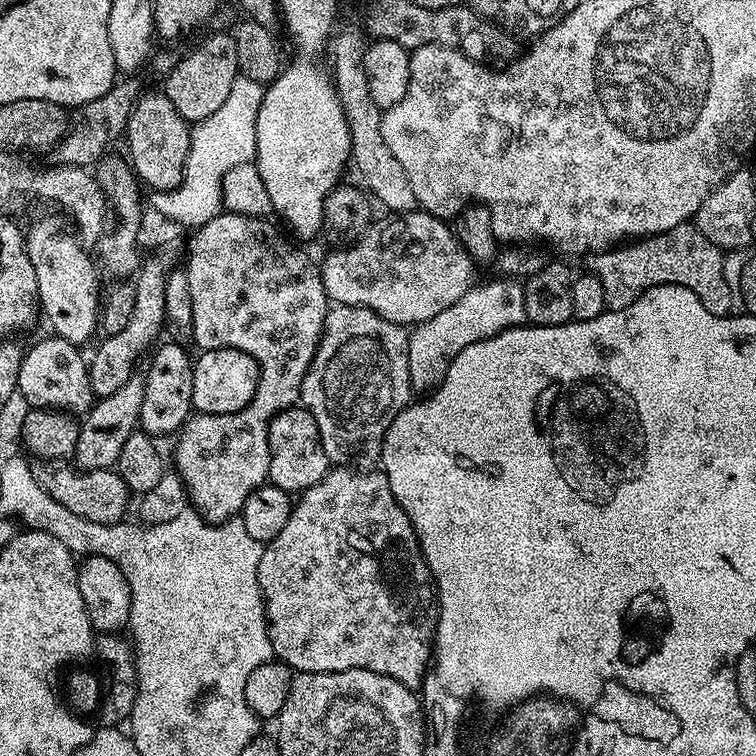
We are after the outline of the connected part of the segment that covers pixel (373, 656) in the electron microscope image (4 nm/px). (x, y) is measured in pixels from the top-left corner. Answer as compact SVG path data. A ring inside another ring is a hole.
M332 466L322 479L305 492L299 493L293 503L292 513L272 540L263 545L264 553L256 577L260 579L260 592L264 595L264 618L268 621L268 637L272 643L275 659L296 672L341 672L342 670L370 670L402 682L408 688L419 689L434 656L437 609L434 607L434 585L428 563L420 553L416 531L402 506L390 490L390 482L383 471L355 472L352 466Z

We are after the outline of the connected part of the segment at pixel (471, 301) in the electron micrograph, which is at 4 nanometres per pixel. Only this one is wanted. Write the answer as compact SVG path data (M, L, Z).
M516 278L499 279L489 284L477 283L466 294L462 294L454 306L446 306L442 314L434 314L434 318L411 329L408 337L408 365L413 393L428 394L439 388L446 378L446 370L450 370L450 362L454 362L454 358L458 358L466 346L497 336L507 328L523 325L528 320L523 283Z

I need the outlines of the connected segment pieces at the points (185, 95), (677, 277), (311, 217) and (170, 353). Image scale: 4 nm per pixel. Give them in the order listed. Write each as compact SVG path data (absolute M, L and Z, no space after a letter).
M227 31L216 32L201 48L194 49L189 56L181 55L177 59L172 73L163 81L162 91L184 120L199 122L210 118L210 114L214 114L214 110L226 102L230 86L234 86L239 71L238 49L234 46L234 38Z
M695 223L679 224L665 232L659 232L657 236L645 236L635 242L625 243L623 246L613 247L611 250L601 250L587 257L587 271L595 275L602 284L604 302L609 309L625 308L637 300L646 290L656 288L660 284L677 284L688 288L715 316L727 316L733 311L734 301L730 294L730 286L726 286L726 274L724 273L725 253L710 238L700 233Z
M300 64L281 74L264 89L256 123L256 159L262 186L270 194L273 213L281 216L300 236L321 235L324 227L324 203L341 183L344 167L349 167L352 138L340 95L331 75L316 64Z
M167 342L152 356L148 364L148 372L144 377L144 393L142 394L142 410L139 427L153 437L161 438L167 432L179 433L193 415L192 406L192 365L193 357L183 343Z

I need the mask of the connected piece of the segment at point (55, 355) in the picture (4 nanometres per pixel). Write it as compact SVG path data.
M48 334L45 340L29 347L18 370L16 387L19 395L32 408L54 408L69 414L83 414L92 407L94 397L92 383L88 377L88 364L80 357L81 349L69 340L55 334Z

